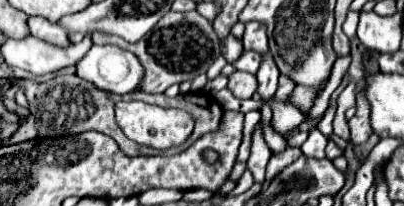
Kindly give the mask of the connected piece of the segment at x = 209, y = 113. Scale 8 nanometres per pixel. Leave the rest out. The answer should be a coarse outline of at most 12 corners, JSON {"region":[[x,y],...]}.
{"region":[[133,91],[119,99],[143,99],[163,107],[187,107],[195,119],[189,143],[217,131],[223,109],[203,93],[171,99]]}

